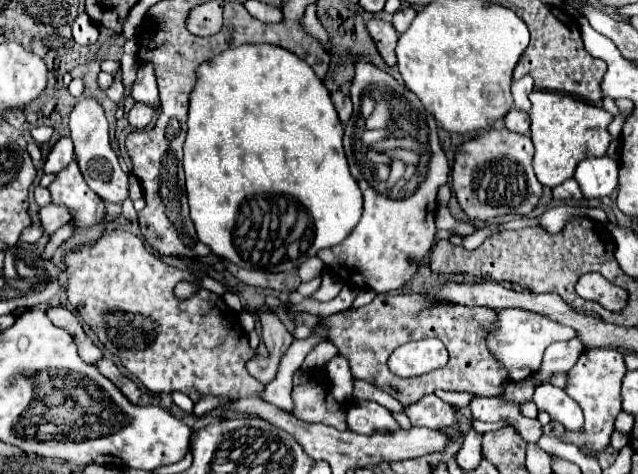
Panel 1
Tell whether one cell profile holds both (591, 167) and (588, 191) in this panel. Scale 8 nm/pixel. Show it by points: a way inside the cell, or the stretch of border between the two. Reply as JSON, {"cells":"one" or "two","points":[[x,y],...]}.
{"cells":"one","points":[[589,179]]}

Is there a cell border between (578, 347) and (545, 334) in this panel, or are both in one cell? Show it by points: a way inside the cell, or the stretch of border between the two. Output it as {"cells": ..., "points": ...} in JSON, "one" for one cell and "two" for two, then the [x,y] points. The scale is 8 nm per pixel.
{"cells":"two","points":[[534,376],[541,370],[543,355],[552,344],[555,344],[559,341],[573,340],[577,337]]}

